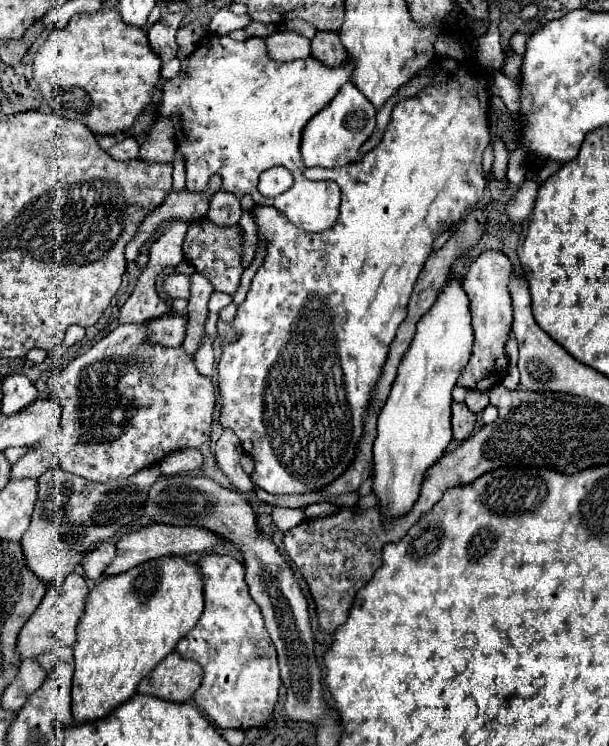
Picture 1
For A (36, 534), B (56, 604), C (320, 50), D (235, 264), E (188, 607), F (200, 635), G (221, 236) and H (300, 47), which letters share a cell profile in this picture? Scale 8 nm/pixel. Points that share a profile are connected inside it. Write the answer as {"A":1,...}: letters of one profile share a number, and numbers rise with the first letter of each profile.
{"A":1,"B":2,"C":3,"D":4,"E":5,"F":6,"G":4,"H":7}

